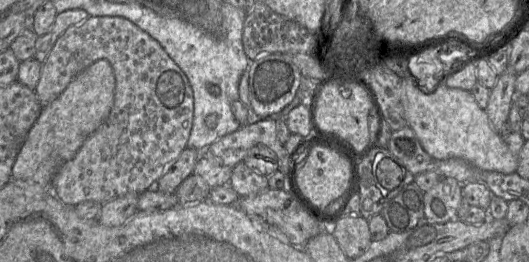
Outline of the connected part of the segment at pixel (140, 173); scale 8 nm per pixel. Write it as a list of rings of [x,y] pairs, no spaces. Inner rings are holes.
[[[88,16],[58,37],[42,64],[35,88],[41,106],[55,100],[81,71],[98,60],[108,61],[113,69],[116,80],[114,102],[108,118],[84,141],[76,155],[60,167],[52,180],[51,190],[66,205],[76,206],[85,201],[103,205],[128,193],[140,195],[151,189],[186,148],[193,125],[193,92],[186,75],[158,41],[119,16]]]

